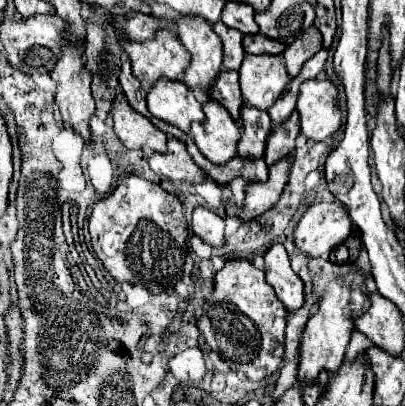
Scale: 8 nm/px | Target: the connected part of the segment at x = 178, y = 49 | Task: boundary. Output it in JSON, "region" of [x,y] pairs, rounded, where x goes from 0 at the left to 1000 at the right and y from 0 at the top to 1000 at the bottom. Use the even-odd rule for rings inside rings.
{"region":[[[415,74],[385,79],[380,99],[351,108],[311,103],[306,123],[326,153],[326,182],[356,212],[375,212],[395,192],[444,197],[469,153],[454,108],[444,108],[440,89]]]}

